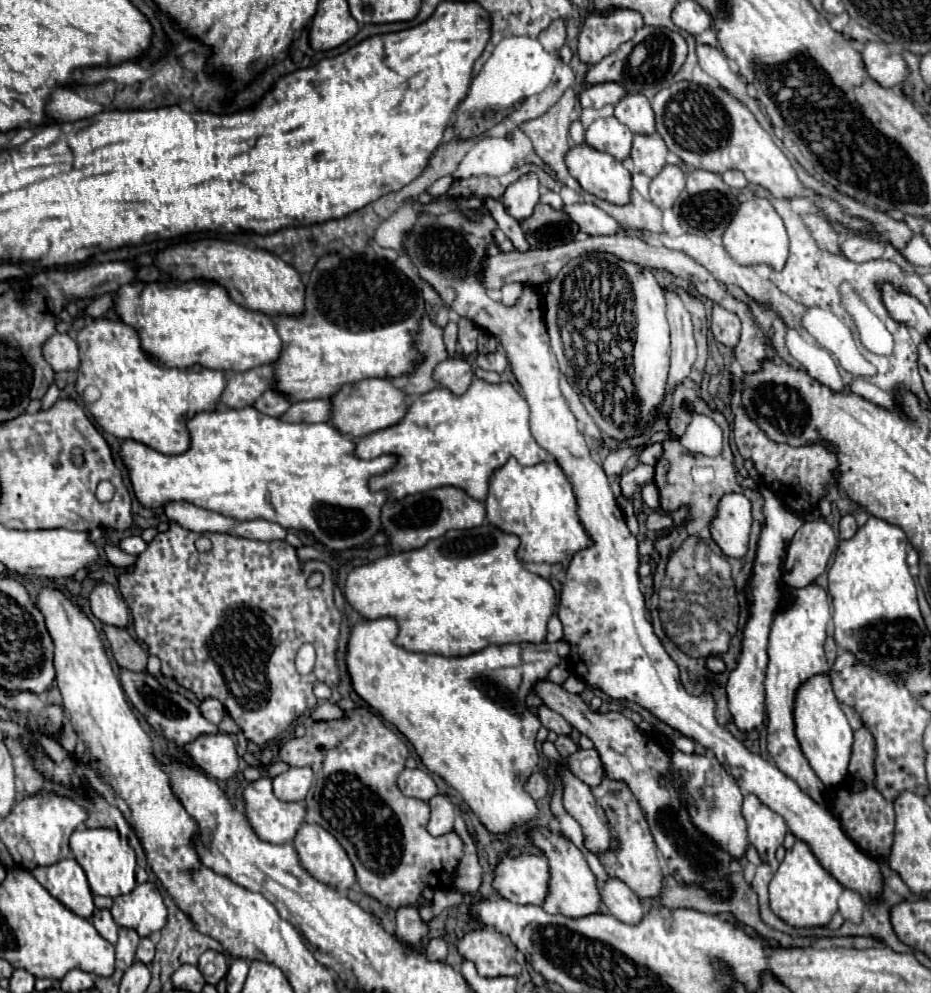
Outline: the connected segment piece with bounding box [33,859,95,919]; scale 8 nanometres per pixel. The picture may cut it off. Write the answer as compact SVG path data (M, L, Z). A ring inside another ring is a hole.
M63 859L49 867L37 867L33 875L49 891L49 895L59 899L59 903L63 903L69 911L85 919L93 915L93 895L85 873L75 859Z

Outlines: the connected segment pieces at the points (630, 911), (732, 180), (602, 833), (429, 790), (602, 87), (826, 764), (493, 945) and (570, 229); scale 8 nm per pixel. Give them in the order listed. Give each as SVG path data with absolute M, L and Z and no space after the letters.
M609 879L607 883L601 883L601 891L603 891L603 903L615 919L627 925L637 925L643 921L645 909L641 907L635 893L623 881Z
M729 169L729 171L725 171L721 177L723 177L723 181L725 181L729 187L733 187L733 189L743 189L743 187L749 185L747 179L745 179L745 175L743 175L741 171L737 171L737 169Z
M559 767L559 771L565 779L563 807L581 825L585 849L593 855L607 853L609 849L613 849L613 837L603 807L599 807L591 789L583 781L579 781L569 769Z
M418 767L404 768L399 773L397 785L405 797L415 797L421 801L429 801L437 793L435 781L431 779L430 773L424 768L423 770Z
M607 81L607 83L597 83L597 85L591 85L591 87L583 89L579 101L581 101L581 107L601 109L605 105L615 105L621 97L625 97L625 93L627 91L621 83Z
M815 675L797 691L795 699L795 733L801 743L801 749L813 767L815 775L823 781L825 787L833 789L845 785L849 779L849 759L853 747L853 731L847 723L841 705L835 699L831 689L831 679L825 675Z
M487 929L471 931L457 943L457 949L463 959L475 963L481 977L519 975L519 965L507 957L507 943L499 933Z
M539 203L531 215L521 223L521 229L535 249L551 249L571 243L579 233L579 225L561 209Z

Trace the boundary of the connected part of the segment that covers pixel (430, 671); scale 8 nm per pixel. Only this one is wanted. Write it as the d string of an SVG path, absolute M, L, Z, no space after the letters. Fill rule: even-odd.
M381 617L375 621L361 619L351 629L347 645L347 669L353 689L365 699L385 721L391 721L415 747L421 763L447 781L469 805L483 827L493 835L507 835L539 817L537 801L525 791L527 779L537 769L539 753L535 747L539 717L527 707L525 699L537 681L567 659L569 647L557 643L517 643L491 645L467 657L443 657L427 653L409 653L395 645L397 621Z

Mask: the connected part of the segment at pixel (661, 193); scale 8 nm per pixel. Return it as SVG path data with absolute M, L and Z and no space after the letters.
M665 165L663 171L657 177L653 177L649 195L659 209L669 209L681 195L683 187L685 187L685 171L679 165Z

